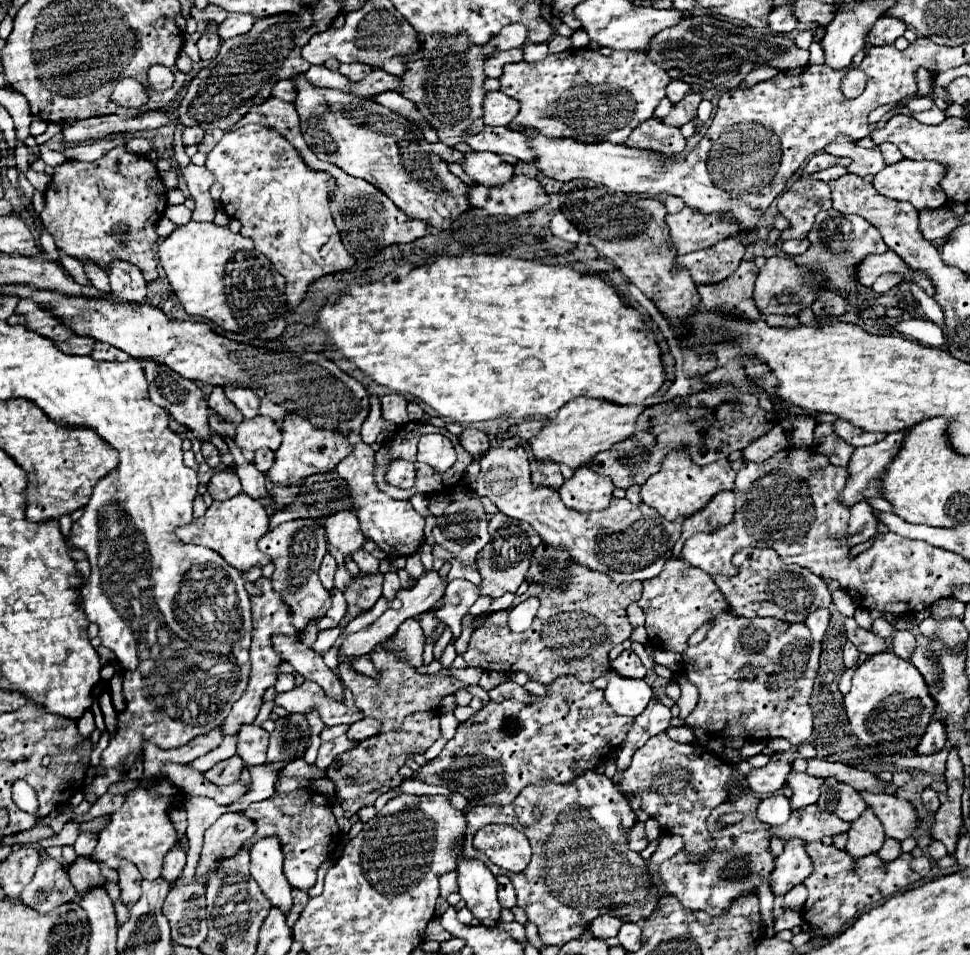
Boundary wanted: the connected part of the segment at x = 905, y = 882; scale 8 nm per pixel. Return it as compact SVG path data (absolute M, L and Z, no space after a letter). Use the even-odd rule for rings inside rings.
M823 842L807 844L807 854L811 856L815 870L803 882L805 888L809 890L809 898L803 906L803 920L809 922L811 926L817 926L825 938L837 936L861 912L891 898L893 894L909 890L915 882L921 880L921 876L909 868L911 854L901 854L897 860L887 864L879 860L877 854L853 860L851 856L847 856L845 850L825 846Z

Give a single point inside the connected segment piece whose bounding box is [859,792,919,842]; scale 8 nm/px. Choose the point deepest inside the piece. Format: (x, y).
(898, 817)

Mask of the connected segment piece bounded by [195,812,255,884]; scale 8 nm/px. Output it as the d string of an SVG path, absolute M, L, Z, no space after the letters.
M223 814L207 832L205 844L201 850L201 860L197 866L195 880L199 884L207 884L207 876L217 870L217 864L225 858L231 858L239 852L243 842L251 838L255 832L255 824L247 822L243 814Z

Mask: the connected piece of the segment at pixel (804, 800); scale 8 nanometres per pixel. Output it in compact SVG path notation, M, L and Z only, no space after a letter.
M791 772L787 778L787 784L793 788L793 796L791 796L791 808L803 808L809 804L815 804L819 798L819 788L823 786L821 778L813 778L809 774L797 774Z

